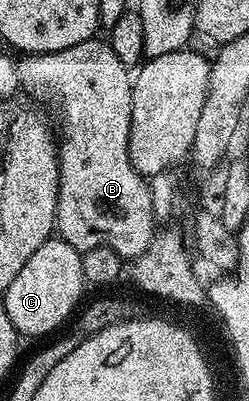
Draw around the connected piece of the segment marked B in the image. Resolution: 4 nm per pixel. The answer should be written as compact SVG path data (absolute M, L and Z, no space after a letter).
M93 37L74 45L70 49L51 51L48 55L25 54L16 64L20 86L26 92L29 91L36 99L45 99L46 102L56 102L60 110L60 135L58 131L58 154L60 156L60 186L56 188L56 231L59 238L64 239L76 251L81 253L95 247L109 247L118 253L121 260L131 261L137 259L148 248L153 235L158 230L158 220L152 204L152 187L145 176L136 172L136 166L132 163L128 142L130 141L130 129L132 128L132 80L130 69L114 53L114 49L107 41L100 37Z

